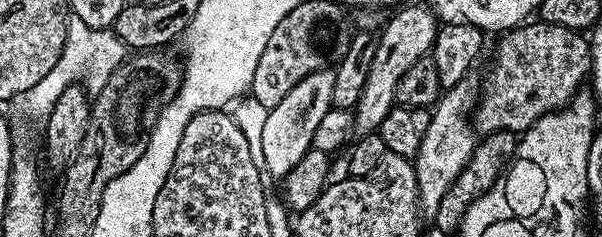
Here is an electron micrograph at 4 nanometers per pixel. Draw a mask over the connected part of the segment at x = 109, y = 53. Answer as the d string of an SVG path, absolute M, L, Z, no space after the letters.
M75 16L69 18L69 30L63 43L63 51L59 55L59 61L35 87L31 87L26 93L21 94L19 104L21 109L29 117L39 117L45 119L59 95L63 94L68 85L80 83L90 94L96 95L107 83L107 79L126 60L127 50L124 42L114 33L113 29L96 30L87 27L82 19Z

